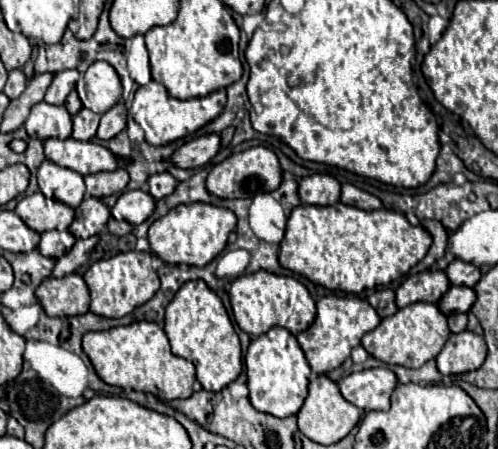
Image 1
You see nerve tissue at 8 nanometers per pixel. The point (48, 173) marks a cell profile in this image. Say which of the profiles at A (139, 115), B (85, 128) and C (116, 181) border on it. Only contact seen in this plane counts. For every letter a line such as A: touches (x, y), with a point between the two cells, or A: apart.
A: apart
B: apart
C: touches (84, 185)

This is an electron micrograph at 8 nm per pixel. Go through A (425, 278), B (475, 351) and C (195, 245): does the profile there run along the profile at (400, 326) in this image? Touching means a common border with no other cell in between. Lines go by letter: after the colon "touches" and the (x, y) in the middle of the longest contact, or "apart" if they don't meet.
A: touches (419, 301)
B: touches (443, 346)
C: apart

